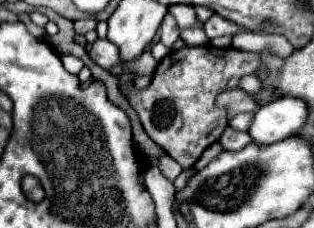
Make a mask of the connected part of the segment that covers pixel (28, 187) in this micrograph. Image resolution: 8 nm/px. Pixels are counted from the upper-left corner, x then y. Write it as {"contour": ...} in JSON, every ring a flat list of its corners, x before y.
{"contour":[[26,175,22,180,22,190,34,202,40,202,45,198,45,192,39,180,31,175]]}

